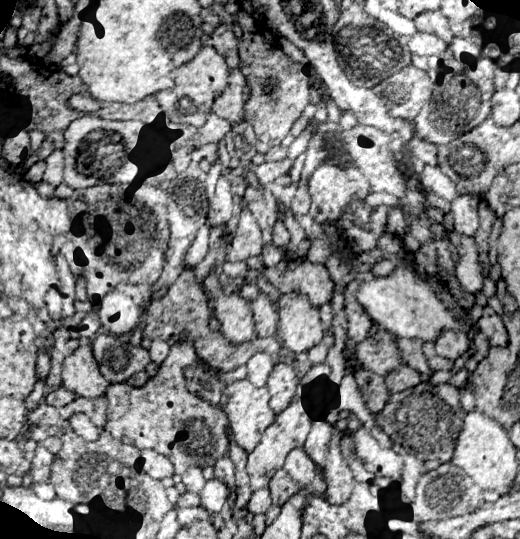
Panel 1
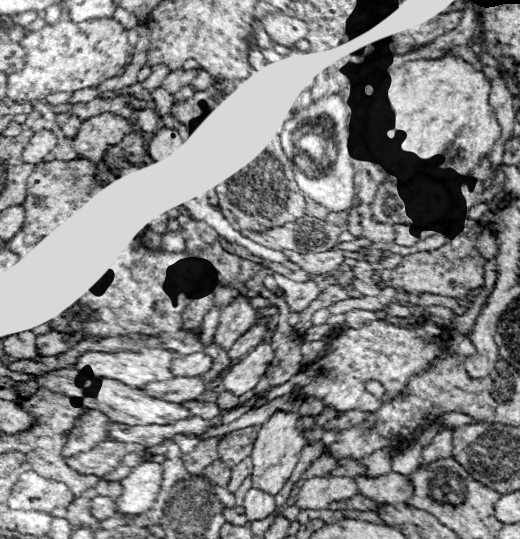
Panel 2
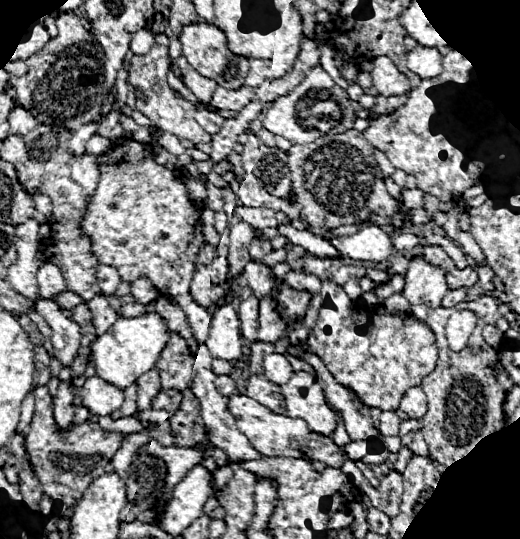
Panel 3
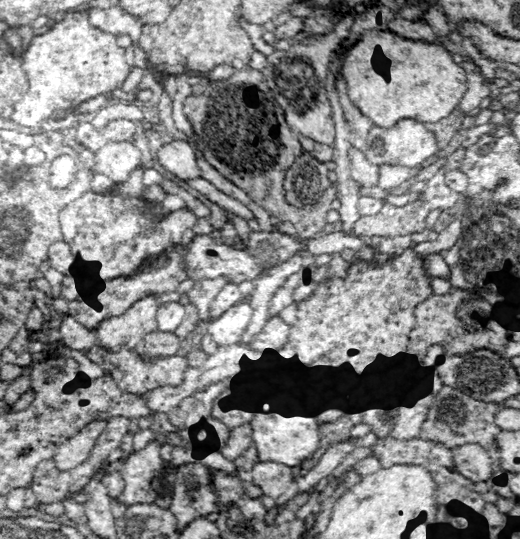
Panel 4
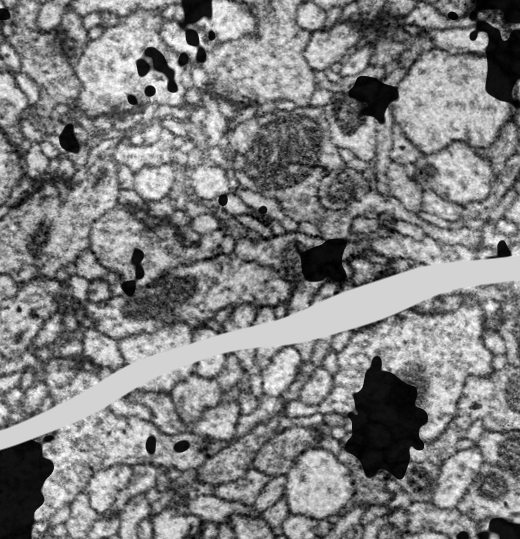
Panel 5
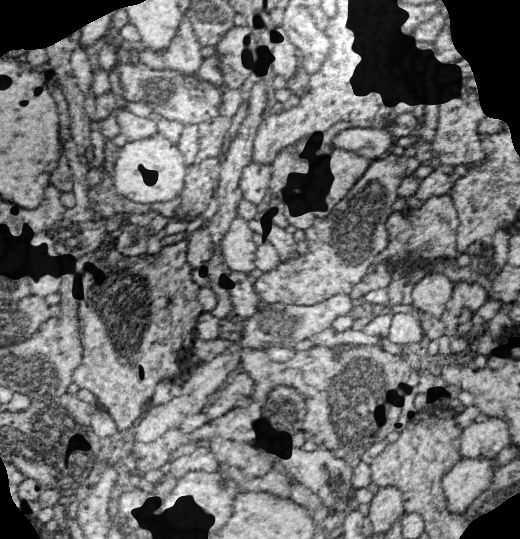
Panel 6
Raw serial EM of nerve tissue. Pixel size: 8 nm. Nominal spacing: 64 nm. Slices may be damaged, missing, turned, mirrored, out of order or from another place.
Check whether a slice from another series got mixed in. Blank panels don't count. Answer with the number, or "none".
none

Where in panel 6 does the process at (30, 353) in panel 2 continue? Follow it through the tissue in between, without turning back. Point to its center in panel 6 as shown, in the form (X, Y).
(372, 143)

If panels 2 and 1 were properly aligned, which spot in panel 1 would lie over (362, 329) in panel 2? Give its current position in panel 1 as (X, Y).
(311, 197)

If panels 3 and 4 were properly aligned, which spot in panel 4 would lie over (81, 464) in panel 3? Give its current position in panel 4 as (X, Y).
(241, 527)

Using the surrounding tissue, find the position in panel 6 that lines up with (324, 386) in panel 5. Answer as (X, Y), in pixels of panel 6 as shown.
(199, 255)

